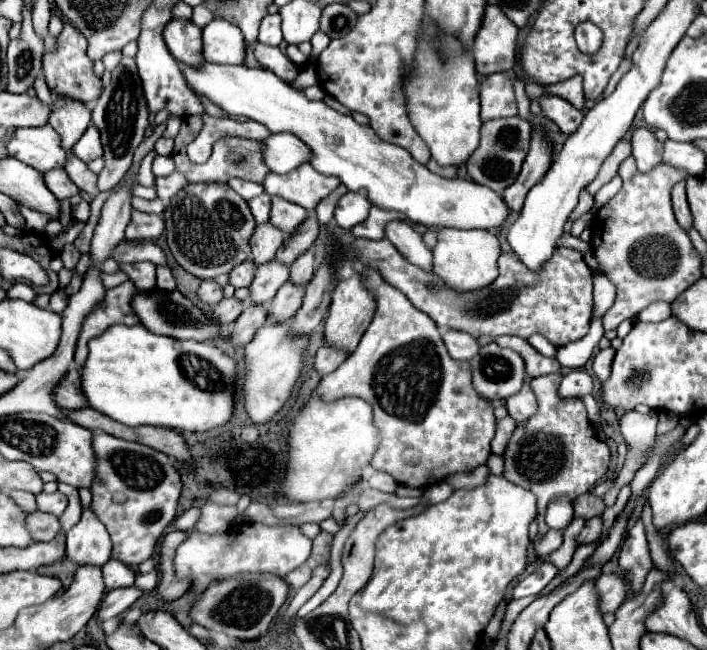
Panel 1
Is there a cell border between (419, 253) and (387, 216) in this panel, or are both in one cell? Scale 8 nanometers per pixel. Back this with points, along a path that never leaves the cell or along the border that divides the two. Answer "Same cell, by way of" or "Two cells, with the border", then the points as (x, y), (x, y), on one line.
Two cells, with the border (385, 238), (386, 225), (395, 220), (411, 224), (411, 226), (421, 236), (423, 236)

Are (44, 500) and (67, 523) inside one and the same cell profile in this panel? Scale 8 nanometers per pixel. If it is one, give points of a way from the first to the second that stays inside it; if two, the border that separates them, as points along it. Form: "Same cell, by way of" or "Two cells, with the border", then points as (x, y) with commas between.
Two cells, with the border (57, 490), (60, 491), (60, 493), (66, 495), (66, 497), (68, 497), (68, 506), (66, 507), (64, 514), (59, 518)

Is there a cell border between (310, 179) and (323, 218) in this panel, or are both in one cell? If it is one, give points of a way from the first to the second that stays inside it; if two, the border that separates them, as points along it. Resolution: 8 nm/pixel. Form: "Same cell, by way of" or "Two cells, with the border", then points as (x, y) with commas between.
Two cells, with the border (312, 214), (318, 203), (336, 191), (341, 184)

